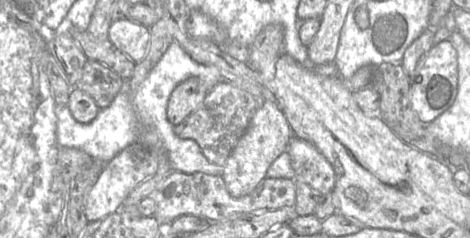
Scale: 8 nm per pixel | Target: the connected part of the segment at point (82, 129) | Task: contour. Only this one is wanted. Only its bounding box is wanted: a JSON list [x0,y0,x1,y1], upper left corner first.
[56,41,223,174]

